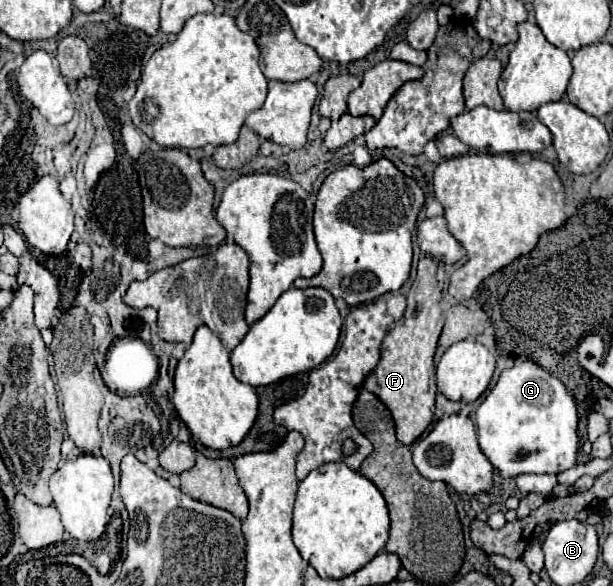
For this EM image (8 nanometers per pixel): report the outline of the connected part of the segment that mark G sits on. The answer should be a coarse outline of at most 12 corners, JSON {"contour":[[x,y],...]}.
{"contour":[[525,359],[477,407],[479,449],[503,479],[559,453],[576,465],[579,415]]}

